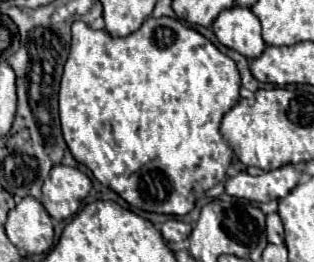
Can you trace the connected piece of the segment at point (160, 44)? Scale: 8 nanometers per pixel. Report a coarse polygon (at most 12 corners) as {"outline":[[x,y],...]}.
{"outline":[[72,24],[60,122],[132,208],[226,178],[240,74],[200,32]]}

